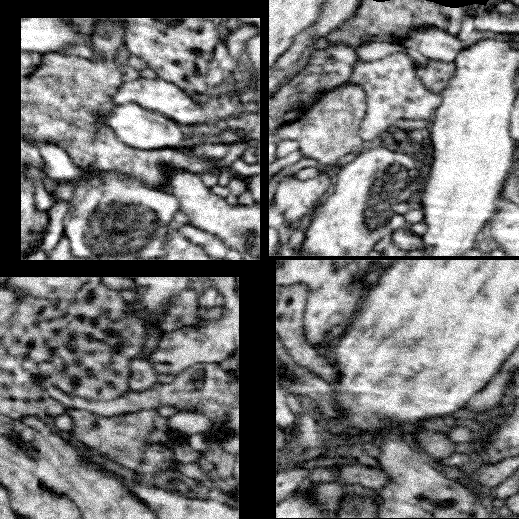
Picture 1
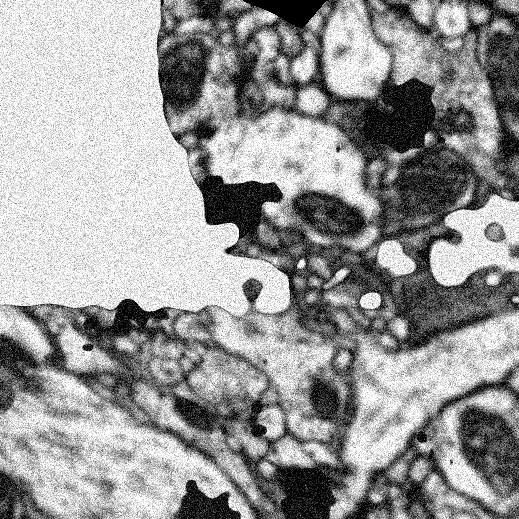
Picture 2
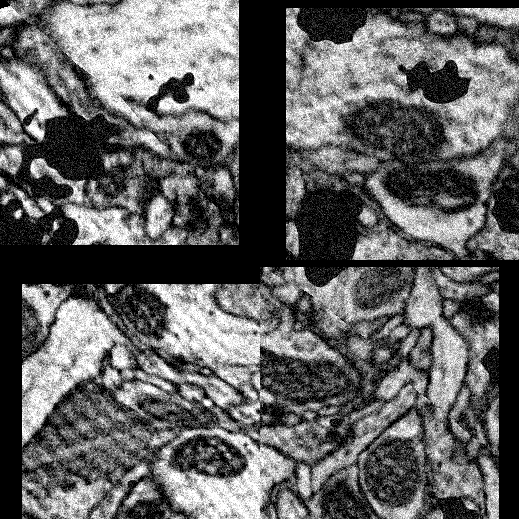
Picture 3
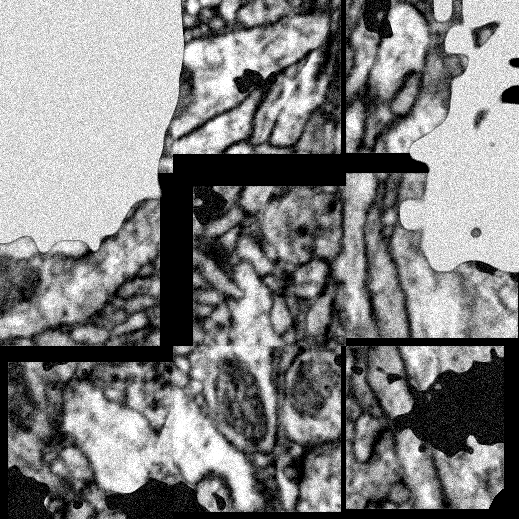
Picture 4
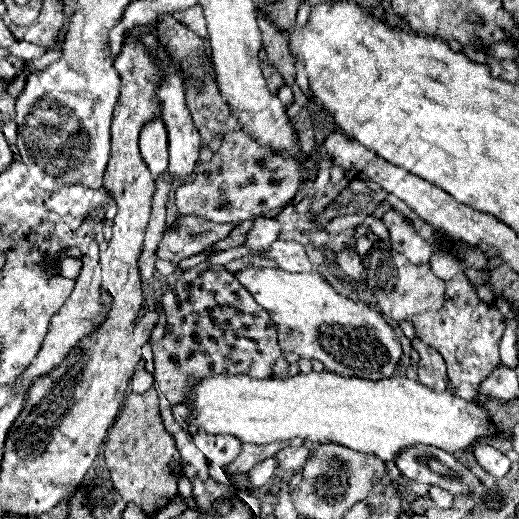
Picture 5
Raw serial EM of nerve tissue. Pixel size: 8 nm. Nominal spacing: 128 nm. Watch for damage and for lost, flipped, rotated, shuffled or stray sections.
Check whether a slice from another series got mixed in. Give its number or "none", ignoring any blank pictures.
none

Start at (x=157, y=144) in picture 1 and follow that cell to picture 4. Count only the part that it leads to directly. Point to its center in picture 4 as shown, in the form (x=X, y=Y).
(x=258, y=192)

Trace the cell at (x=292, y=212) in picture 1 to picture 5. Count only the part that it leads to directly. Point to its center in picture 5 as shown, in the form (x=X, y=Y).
(x=349, y=260)

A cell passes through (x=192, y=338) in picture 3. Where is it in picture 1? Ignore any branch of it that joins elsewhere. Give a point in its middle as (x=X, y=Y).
(x=373, y=195)

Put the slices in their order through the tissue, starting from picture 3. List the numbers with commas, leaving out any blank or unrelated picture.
3, 2, 4, 5, 1

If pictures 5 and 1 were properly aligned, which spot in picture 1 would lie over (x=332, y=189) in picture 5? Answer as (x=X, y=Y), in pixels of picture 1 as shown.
(x=490, y=461)

